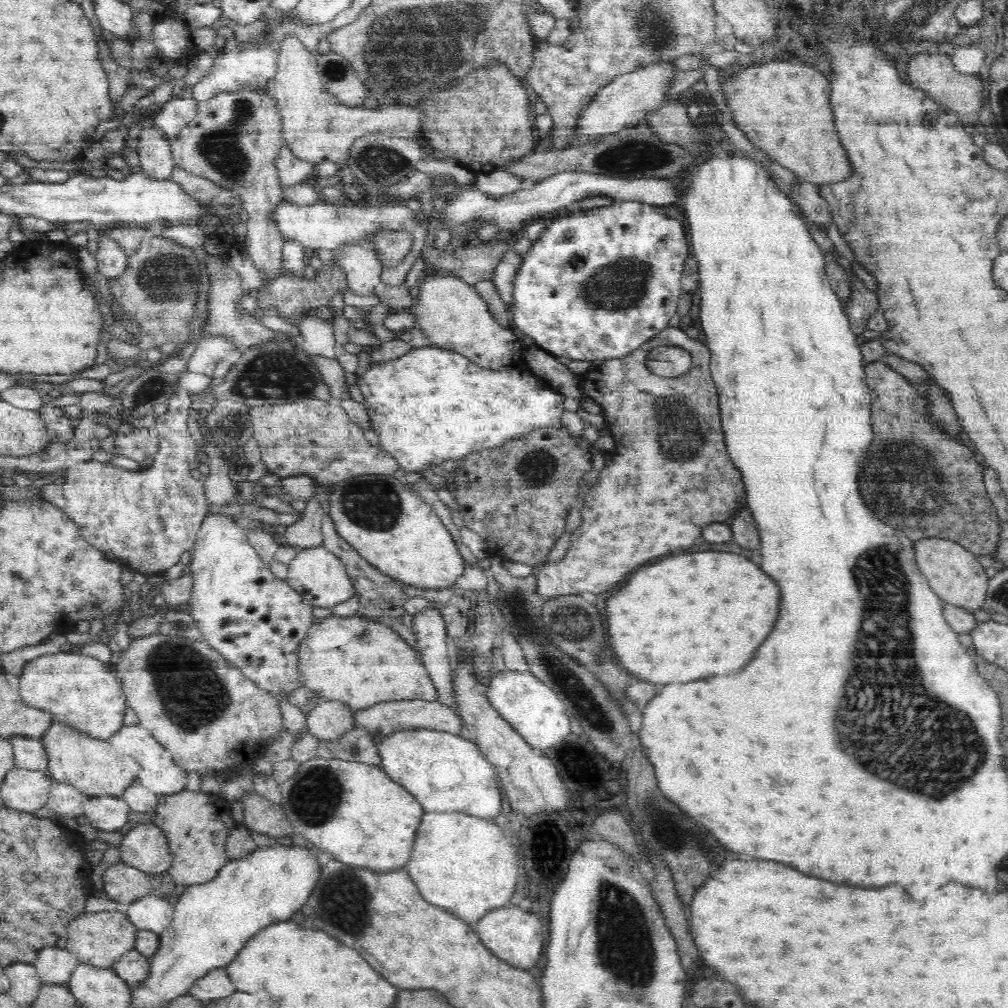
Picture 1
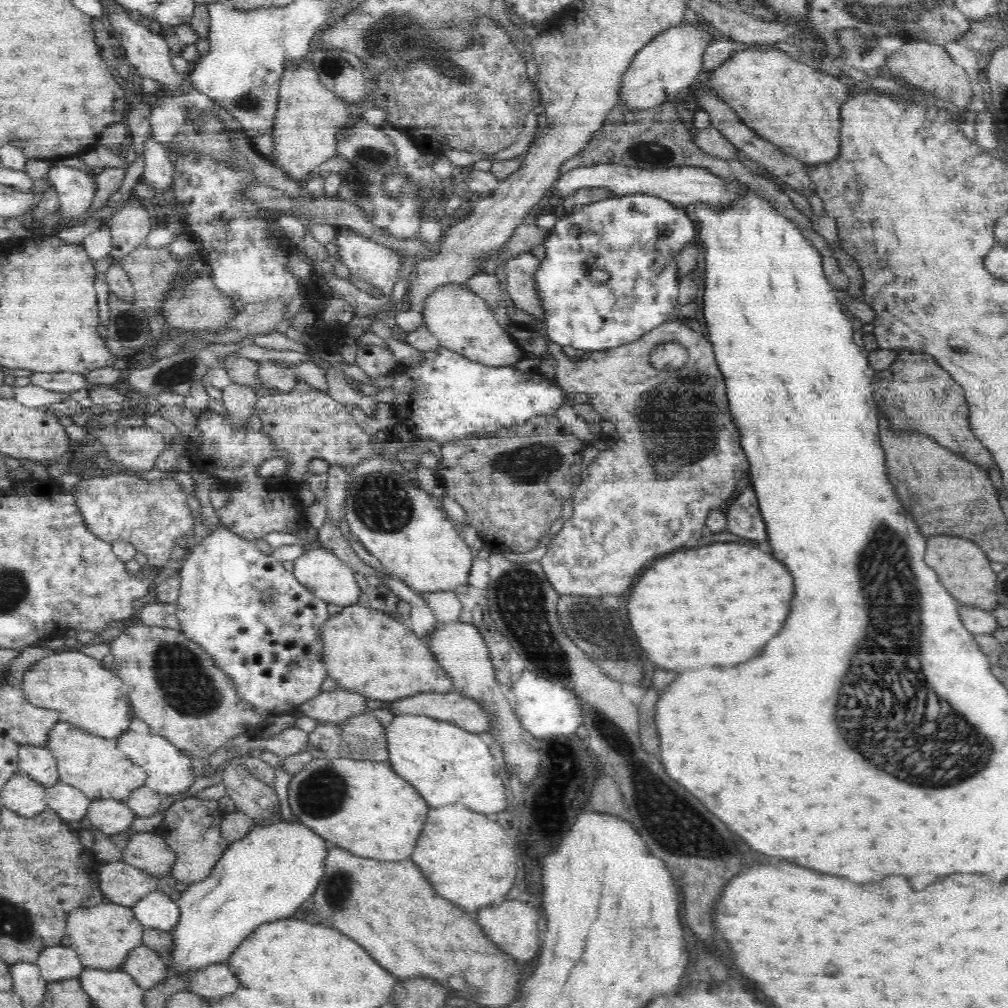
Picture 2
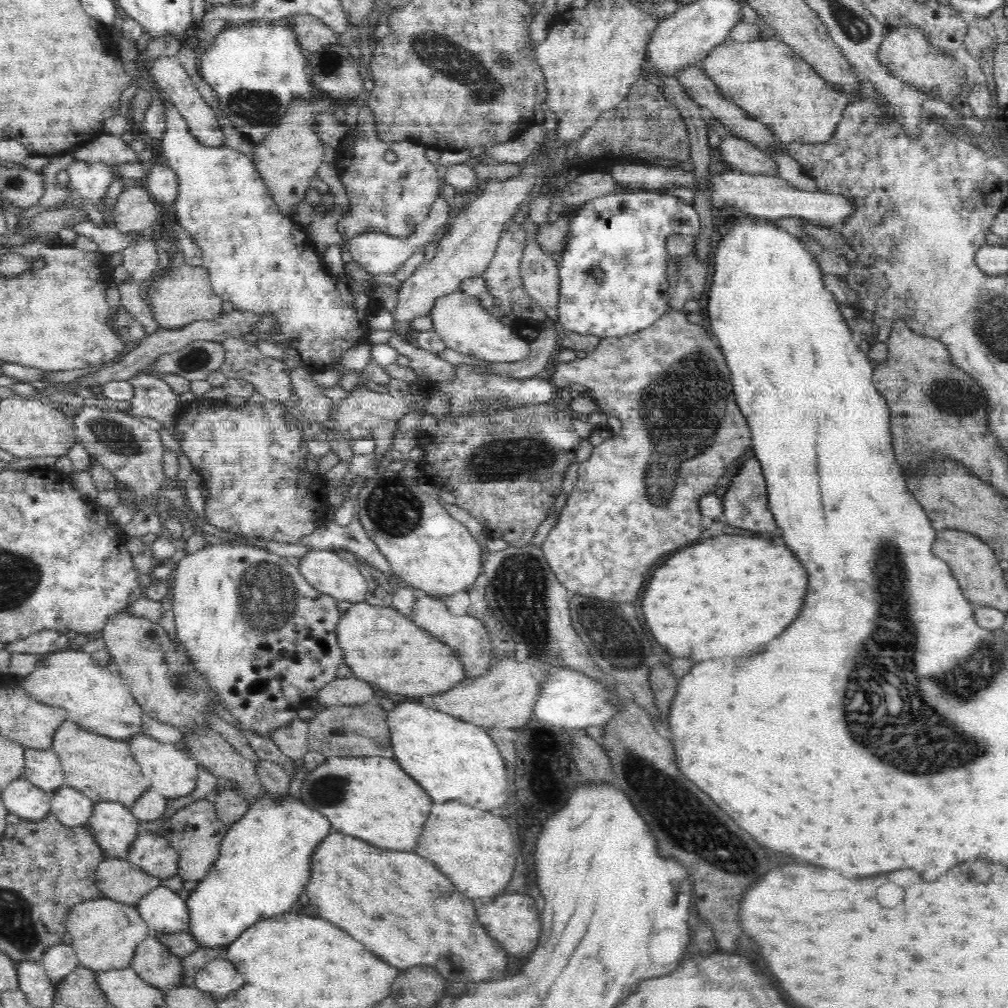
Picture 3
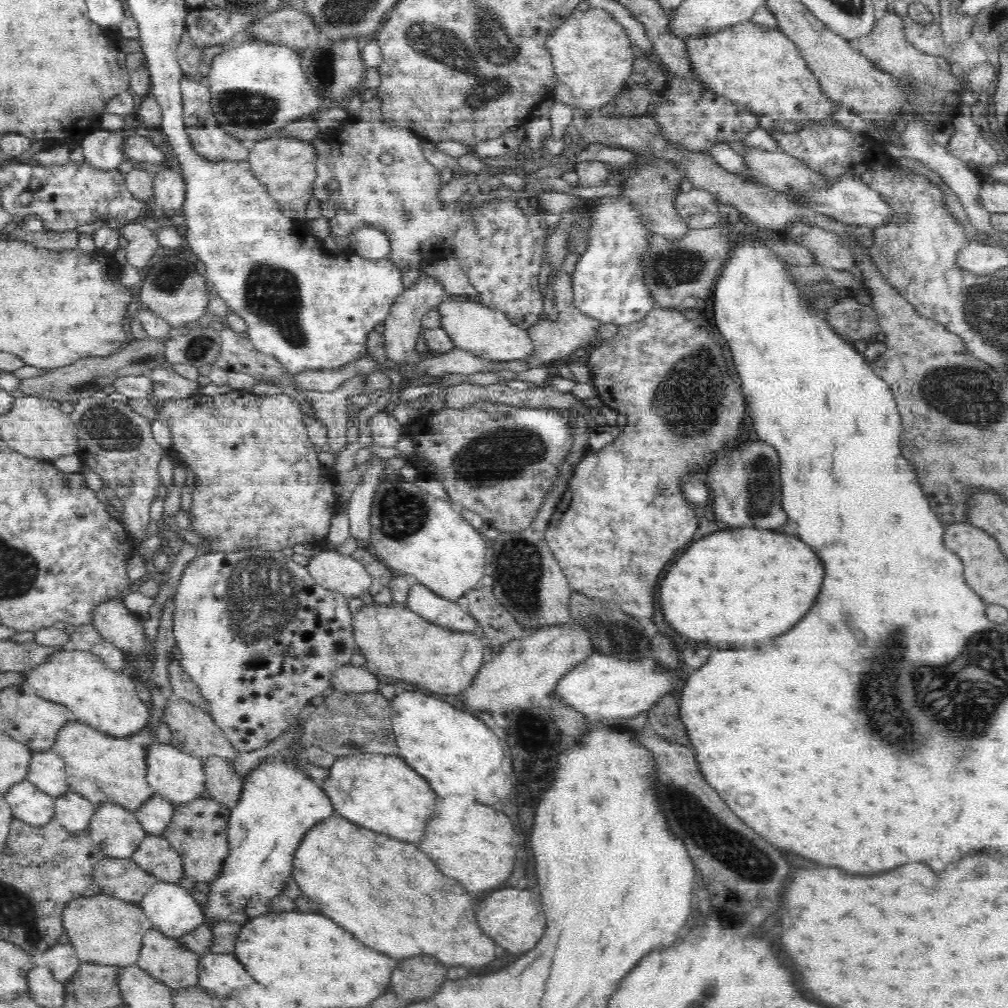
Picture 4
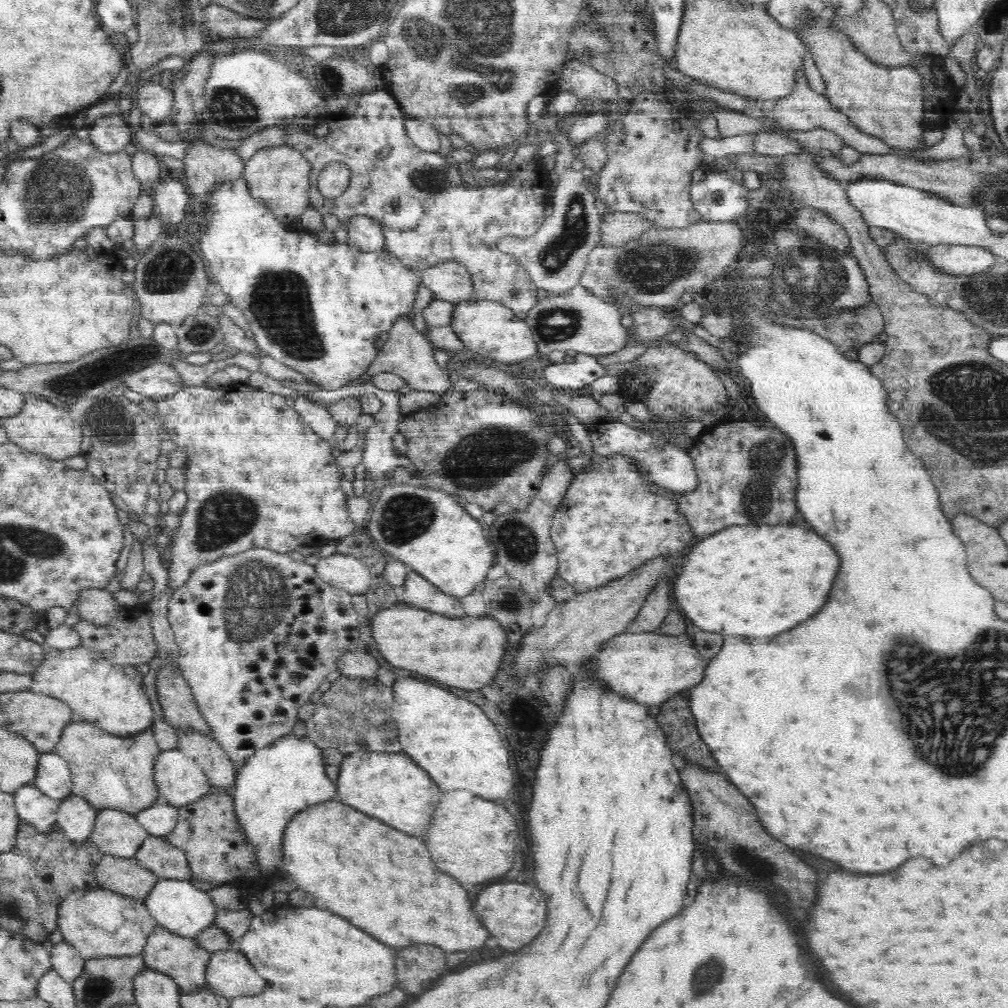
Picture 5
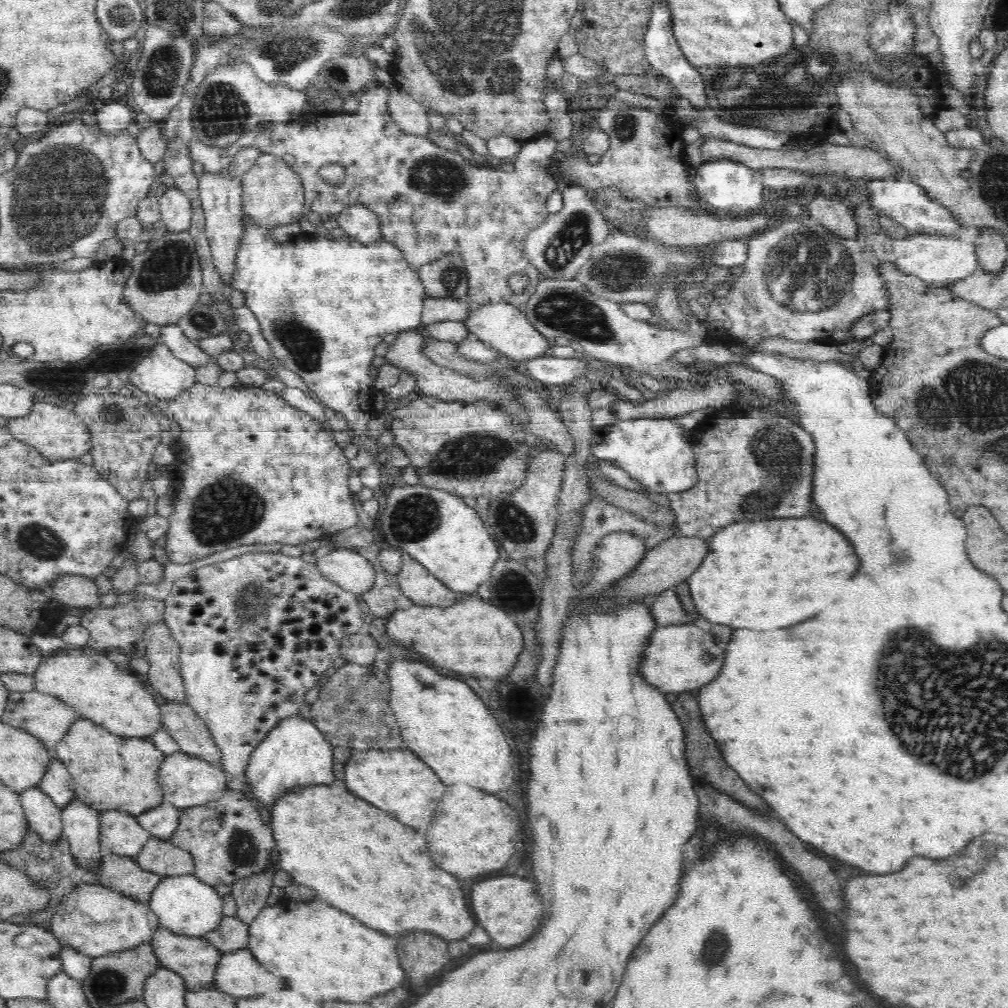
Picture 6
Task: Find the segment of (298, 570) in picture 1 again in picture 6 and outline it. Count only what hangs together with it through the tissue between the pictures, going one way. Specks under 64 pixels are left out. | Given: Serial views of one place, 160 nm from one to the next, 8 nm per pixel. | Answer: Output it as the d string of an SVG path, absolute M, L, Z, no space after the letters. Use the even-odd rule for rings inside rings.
M353 547L334 549L317 559L316 565L324 578L355 595L370 590L374 584L373 566Z

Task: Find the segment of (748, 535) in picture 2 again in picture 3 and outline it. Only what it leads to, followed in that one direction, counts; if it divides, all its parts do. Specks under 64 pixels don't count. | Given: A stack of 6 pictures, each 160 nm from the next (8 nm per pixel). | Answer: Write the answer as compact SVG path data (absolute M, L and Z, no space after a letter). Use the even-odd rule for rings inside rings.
M751 454L740 466L740 472L732 478L722 500L723 519L726 524L750 530L756 534L761 532L777 533L778 528L773 514L768 508L766 479L762 475L761 463Z

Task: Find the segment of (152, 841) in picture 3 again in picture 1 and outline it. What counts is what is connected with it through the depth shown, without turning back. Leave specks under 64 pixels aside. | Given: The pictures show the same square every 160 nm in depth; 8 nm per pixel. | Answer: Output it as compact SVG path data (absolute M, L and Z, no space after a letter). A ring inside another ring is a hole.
M154 824L132 827L120 842L121 862L153 876L166 872L173 862L170 846L162 829Z

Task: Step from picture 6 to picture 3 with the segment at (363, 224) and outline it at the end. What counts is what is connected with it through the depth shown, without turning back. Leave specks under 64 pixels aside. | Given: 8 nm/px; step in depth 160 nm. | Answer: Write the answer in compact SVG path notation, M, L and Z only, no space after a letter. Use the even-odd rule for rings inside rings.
M439 197L435 205L426 220L421 223L417 223L415 231L406 238L399 239L383 232L370 232L366 231L362 234L357 234L354 238L351 238L347 243L348 252L352 255L354 262L358 262L362 268L370 275L394 275L396 270L412 258L414 252L421 250L424 252L426 246L430 244L434 234L440 230L440 227L446 225L448 222L448 205L443 197Z

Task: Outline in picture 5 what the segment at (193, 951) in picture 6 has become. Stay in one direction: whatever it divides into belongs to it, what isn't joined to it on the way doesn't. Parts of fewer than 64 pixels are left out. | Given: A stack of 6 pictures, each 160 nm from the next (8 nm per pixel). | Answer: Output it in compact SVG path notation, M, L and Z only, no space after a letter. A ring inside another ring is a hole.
M157 925L151 934L148 935L142 954L146 968L170 976L178 984L182 994L185 995L206 988L205 972L212 953L208 953L208 951L200 948L193 937L178 936Z

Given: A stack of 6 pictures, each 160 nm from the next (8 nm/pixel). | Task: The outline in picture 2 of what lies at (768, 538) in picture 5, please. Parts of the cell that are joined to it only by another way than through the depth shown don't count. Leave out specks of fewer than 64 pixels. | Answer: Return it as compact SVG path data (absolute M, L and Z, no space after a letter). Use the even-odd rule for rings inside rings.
M710 544L696 550L674 552L656 562L654 568L634 584L626 614L646 658L658 668L686 672L700 666L734 666L762 652L766 642L778 634L790 612L794 580L770 554L740 544Z

